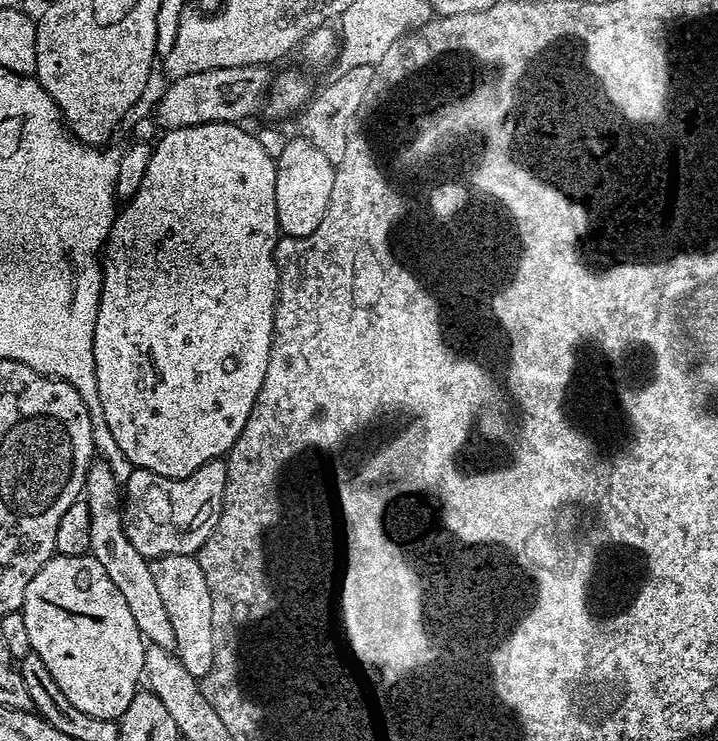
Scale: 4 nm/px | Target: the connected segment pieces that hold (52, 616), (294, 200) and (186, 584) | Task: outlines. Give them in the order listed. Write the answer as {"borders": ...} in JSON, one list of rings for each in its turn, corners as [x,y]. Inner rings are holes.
{"borders":[[[[59,554],[53,556],[46,562],[46,566],[42,566],[42,570],[38,570],[38,574],[34,574],[34,578],[30,578],[30,586],[26,586],[26,598],[22,611],[26,618],[26,630],[30,633],[32,651],[38,653],[42,662],[46,662],[46,670],[50,670],[50,678],[54,678],[54,682],[58,682],[59,688],[62,689],[62,694],[66,694],[66,698],[70,698],[70,706],[82,710],[82,714],[90,714],[90,718],[110,718],[119,721],[120,716],[126,714],[126,706],[130,706],[130,702],[134,702],[136,693],[141,687],[146,641],[140,635],[138,622],[134,622],[134,617],[130,615],[130,606],[126,606],[126,598],[122,598],[118,586],[114,586],[114,582],[110,582],[110,574],[106,574],[106,570],[102,570],[102,562],[98,562],[90,554],[86,556],[62,556]]],[[[302,135],[288,139],[282,158],[275,161],[274,202],[278,206],[281,233],[294,237],[314,234],[322,218],[326,218],[326,210],[330,206],[336,165],[330,162],[330,158],[325,158],[311,142],[306,142],[306,138]]],[[[195,555],[159,556],[151,561],[154,583],[158,585],[158,595],[166,605],[166,614],[170,614],[170,626],[174,626],[174,649],[176,657],[197,678],[210,674],[210,666],[214,666],[214,606],[210,602],[210,586],[206,586],[206,574],[202,574],[202,566]]]]}

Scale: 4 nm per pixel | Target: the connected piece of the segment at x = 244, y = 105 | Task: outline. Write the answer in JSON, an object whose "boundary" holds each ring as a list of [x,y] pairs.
{"boundary":[[[234,66],[222,70],[202,70],[202,74],[186,74],[186,78],[178,78],[169,83],[164,97],[156,104],[154,119],[161,129],[185,128],[199,124],[234,124],[244,122],[247,116],[252,116],[265,103],[270,91],[269,69],[264,66]]]}

